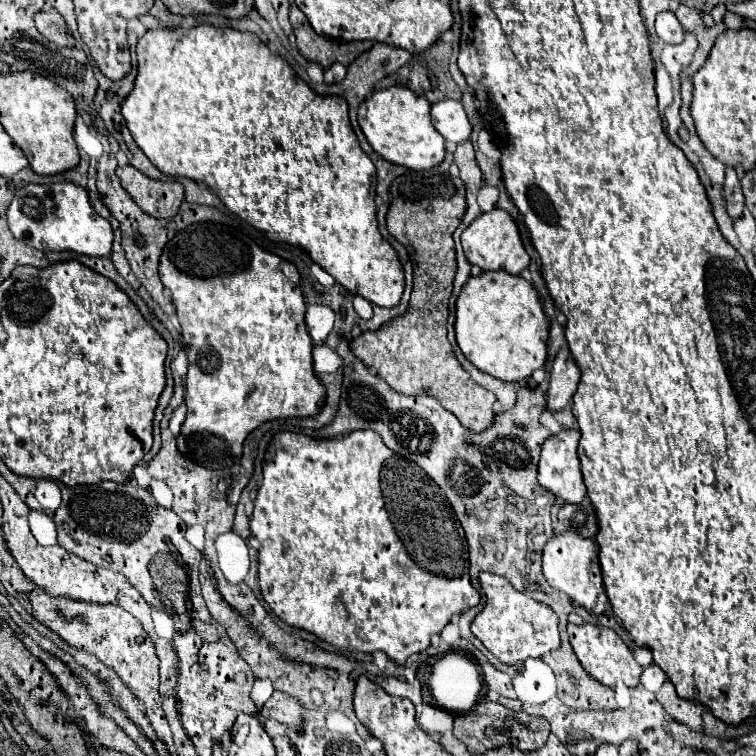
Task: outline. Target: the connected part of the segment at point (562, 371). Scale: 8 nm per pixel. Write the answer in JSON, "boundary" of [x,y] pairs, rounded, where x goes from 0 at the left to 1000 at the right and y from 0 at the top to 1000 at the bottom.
{"boundary":[[[742,460],[731,476],[729,497],[726,497],[726,516],[724,516],[724,542],[737,545],[745,542],[763,513],[766,505],[766,487],[753,466],[753,460]]]}

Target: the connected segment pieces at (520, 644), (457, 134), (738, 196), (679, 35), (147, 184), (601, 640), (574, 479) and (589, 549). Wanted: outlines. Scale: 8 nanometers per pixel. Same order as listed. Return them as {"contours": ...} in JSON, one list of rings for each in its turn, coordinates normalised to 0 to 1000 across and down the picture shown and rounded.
{"contours":[[[[636,757],[634,772],[644,788],[644,796],[623,823],[623,836],[655,870],[660,870],[665,878],[684,878],[697,870],[716,870],[721,862],[739,854],[737,812],[724,799],[684,783],[673,767],[649,757]]],[[[583,132],[570,140],[570,156],[578,175],[594,188],[615,188],[623,180],[623,164],[604,132]]],[[[962,222],[962,228],[959,228],[956,257],[959,257],[959,267],[962,267],[962,283],[972,291],[975,286],[980,286],[980,280],[985,275],[985,265],[983,265],[978,235],[970,222]]],[[[874,16],[874,19],[869,19],[866,40],[869,40],[869,48],[880,58],[901,58],[901,53],[903,53],[903,37],[896,29],[896,24],[893,24],[890,16]]],[[[176,220],[155,222],[155,233],[160,246],[197,286],[229,288],[234,283],[242,267],[242,246],[237,241],[202,238]]],[[[753,825],[750,836],[753,836],[755,854],[758,854],[771,886],[779,894],[784,894],[790,902],[795,902],[803,910],[813,910],[816,902],[824,902],[832,910],[845,905],[845,894],[848,894],[851,884],[840,876],[829,852],[811,833],[795,831],[795,828],[782,828],[782,825],[769,825],[769,828]]],[[[747,566],[721,582],[713,608],[713,640],[753,667],[766,667],[774,659],[763,587],[766,569]]],[[[758,704],[731,709],[726,720],[718,725],[718,759],[734,780],[747,783],[758,796],[769,799],[779,812],[795,815],[800,810],[803,786],[795,765],[790,720],[784,712],[769,712],[769,709],[761,709]]]]}

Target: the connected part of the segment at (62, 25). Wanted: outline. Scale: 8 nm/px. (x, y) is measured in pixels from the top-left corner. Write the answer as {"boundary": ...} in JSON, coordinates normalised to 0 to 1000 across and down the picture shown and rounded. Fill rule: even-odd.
{"boundary":[[[60,11],[46,21],[46,32],[49,40],[65,53],[73,56],[75,61],[91,61],[91,37],[86,24],[70,13],[70,11]]]}

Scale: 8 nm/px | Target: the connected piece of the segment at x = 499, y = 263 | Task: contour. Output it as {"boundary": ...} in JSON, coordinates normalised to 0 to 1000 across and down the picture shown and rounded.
{"boundary":[[[652,275],[649,280],[631,286],[610,310],[610,323],[620,349],[634,352],[636,357],[668,357],[673,362],[687,362],[700,352],[700,336],[692,328],[687,304],[679,288],[663,275]]]}

